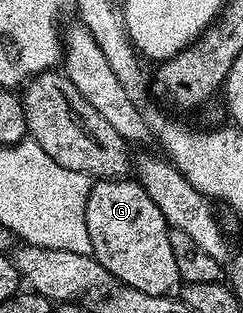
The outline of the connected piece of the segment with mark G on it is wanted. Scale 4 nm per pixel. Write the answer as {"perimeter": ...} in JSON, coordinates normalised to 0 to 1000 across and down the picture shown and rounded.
{"perimeter":[[[556,569],[416,572],[383,581],[362,601],[354,642],[354,732],[370,744],[379,815],[444,866],[481,907],[547,917],[584,936],[704,946],[745,927],[749,907],[733,872],[733,843],[700,796],[700,735],[634,642],[605,626],[601,604]]]}

